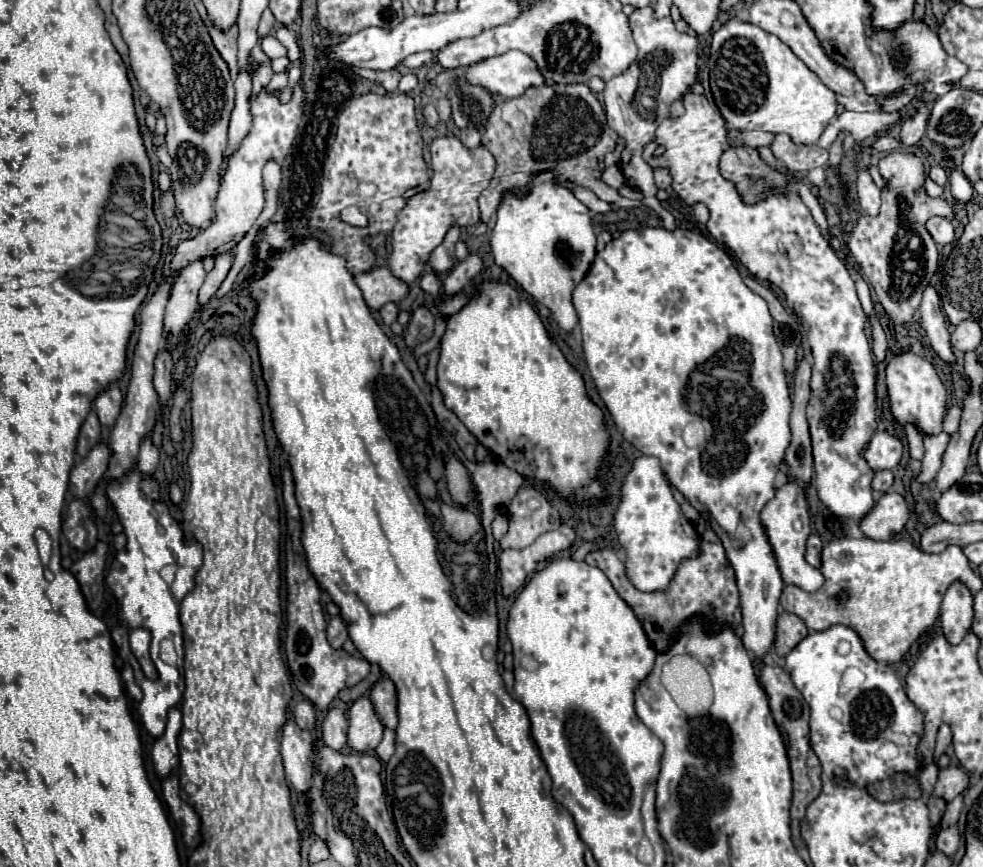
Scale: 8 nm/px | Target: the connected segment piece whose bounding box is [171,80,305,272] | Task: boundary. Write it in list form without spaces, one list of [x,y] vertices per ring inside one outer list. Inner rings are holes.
[[[303,80],[295,84],[293,96],[289,102],[279,102],[275,92],[269,92],[263,88],[251,102],[251,114],[253,114],[253,128],[245,136],[241,148],[231,156],[229,168],[223,176],[221,190],[215,200],[215,214],[217,220],[209,224],[201,234],[197,234],[193,240],[185,240],[177,246],[175,258],[171,262],[171,268],[177,272],[179,268],[187,266],[193,260],[205,258],[205,256],[219,256],[227,250],[231,250],[245,234],[247,230],[255,224],[259,214],[263,212],[265,206],[265,188],[263,188],[263,176],[261,170],[269,160],[275,160],[277,164],[283,164],[285,156],[289,154],[297,128],[303,118],[303,104],[305,104],[305,90],[303,90]]]

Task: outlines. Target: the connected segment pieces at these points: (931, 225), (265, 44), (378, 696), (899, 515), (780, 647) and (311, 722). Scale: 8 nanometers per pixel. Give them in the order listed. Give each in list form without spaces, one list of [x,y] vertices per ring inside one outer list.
[[[939,216],[931,218],[931,220],[927,222],[927,230],[929,230],[929,234],[933,236],[933,240],[935,240],[939,246],[951,244],[953,238],[955,238],[953,224],[951,224],[951,220],[947,220],[947,218],[939,218]]]
[[[265,36],[261,40],[261,50],[269,56],[269,58],[279,58],[279,56],[285,56],[285,48],[281,46],[281,42],[275,38],[275,36]]]
[[[389,678],[379,680],[371,688],[371,700],[373,700],[373,706],[375,706],[381,722],[387,728],[397,728],[397,692],[395,692],[393,680],[389,680]]]
[[[885,492],[861,520],[861,530],[873,540],[893,540],[909,520],[909,504],[897,492]]]
[[[783,612],[777,620],[777,638],[775,638],[775,652],[785,658],[805,636],[809,634],[807,626],[795,614]]]
[[[301,700],[301,702],[295,706],[293,718],[295,718],[295,724],[297,724],[301,730],[309,730],[309,732],[315,730],[317,714],[315,714],[315,706],[313,706],[309,700]]]

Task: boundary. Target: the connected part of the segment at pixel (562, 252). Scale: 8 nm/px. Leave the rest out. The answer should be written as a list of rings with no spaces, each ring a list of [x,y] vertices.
[[[543,172],[533,180],[527,198],[519,200],[515,196],[505,196],[497,212],[495,228],[491,230],[491,252],[497,266],[501,266],[529,296],[533,296],[533,300],[549,308],[561,332],[573,332],[577,324],[577,312],[571,302],[571,292],[585,278],[595,258],[595,232],[589,208],[579,202],[571,190],[553,182],[553,176],[549,172]]]

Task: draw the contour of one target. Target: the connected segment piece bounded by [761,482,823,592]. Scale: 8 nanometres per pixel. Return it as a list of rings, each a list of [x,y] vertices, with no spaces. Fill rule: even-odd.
[[[787,482],[783,484],[775,498],[767,502],[767,506],[761,512],[761,524],[765,528],[765,534],[773,546],[775,560],[779,564],[779,572],[785,584],[795,584],[807,592],[815,592],[823,586],[823,574],[807,564],[805,560],[805,542],[811,534],[811,520],[809,520],[809,510],[805,502],[803,488],[797,482]]]

